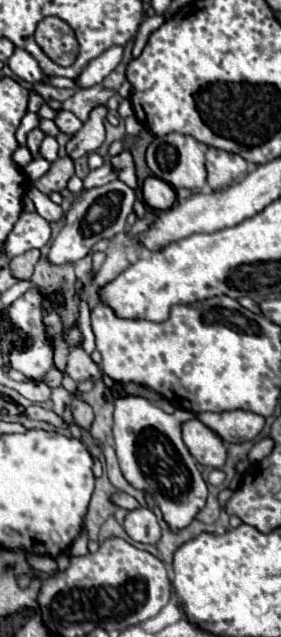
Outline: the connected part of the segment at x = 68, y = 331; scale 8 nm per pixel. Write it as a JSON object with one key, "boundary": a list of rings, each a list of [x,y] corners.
{"boundary":[[[72,323],[70,327],[62,327],[62,339],[66,341],[66,345],[70,347],[70,349],[74,349],[74,347],[78,347],[78,345],[82,345],[82,341],[84,341],[84,337],[82,337],[82,331],[80,331],[80,325],[78,323]]]}

